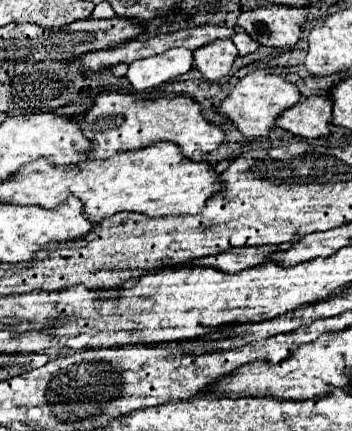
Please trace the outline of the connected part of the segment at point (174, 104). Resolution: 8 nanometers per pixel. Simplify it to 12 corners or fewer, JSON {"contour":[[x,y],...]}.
{"contour":[[100,92],[78,120],[112,158],[174,142],[186,158],[226,132],[190,96]]}

